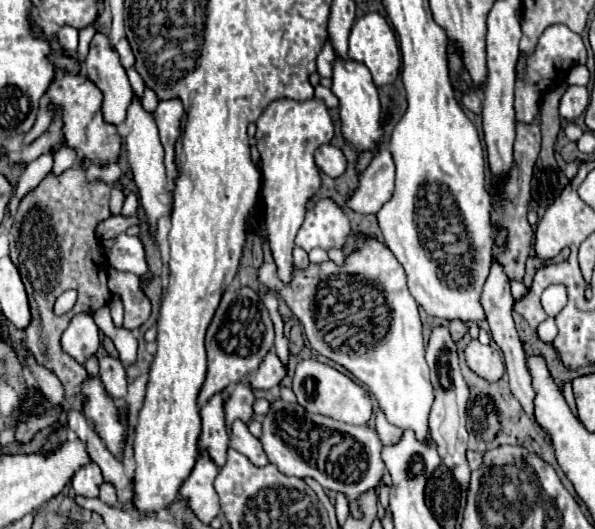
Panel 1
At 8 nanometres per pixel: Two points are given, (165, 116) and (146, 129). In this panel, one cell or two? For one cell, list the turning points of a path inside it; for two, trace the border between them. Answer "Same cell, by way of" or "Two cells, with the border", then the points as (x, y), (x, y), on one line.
Two cells, with the border (153, 113), (156, 126), (159, 130), (160, 140), (165, 152), (163, 161), (165, 164), (166, 174), (168, 175), (169, 181)

